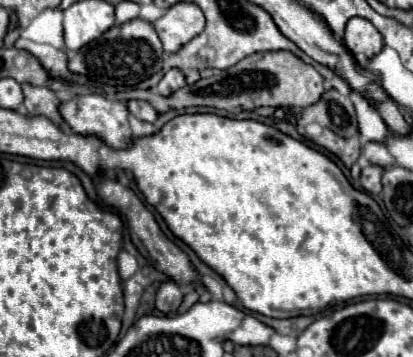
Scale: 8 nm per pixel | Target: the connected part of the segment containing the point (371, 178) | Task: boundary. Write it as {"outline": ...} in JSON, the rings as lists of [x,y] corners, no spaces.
{"outline":[[[370,165],[370,167],[362,169],[360,185],[362,185],[368,193],[382,193],[380,177],[382,177],[382,167],[378,167],[378,165]]]}

